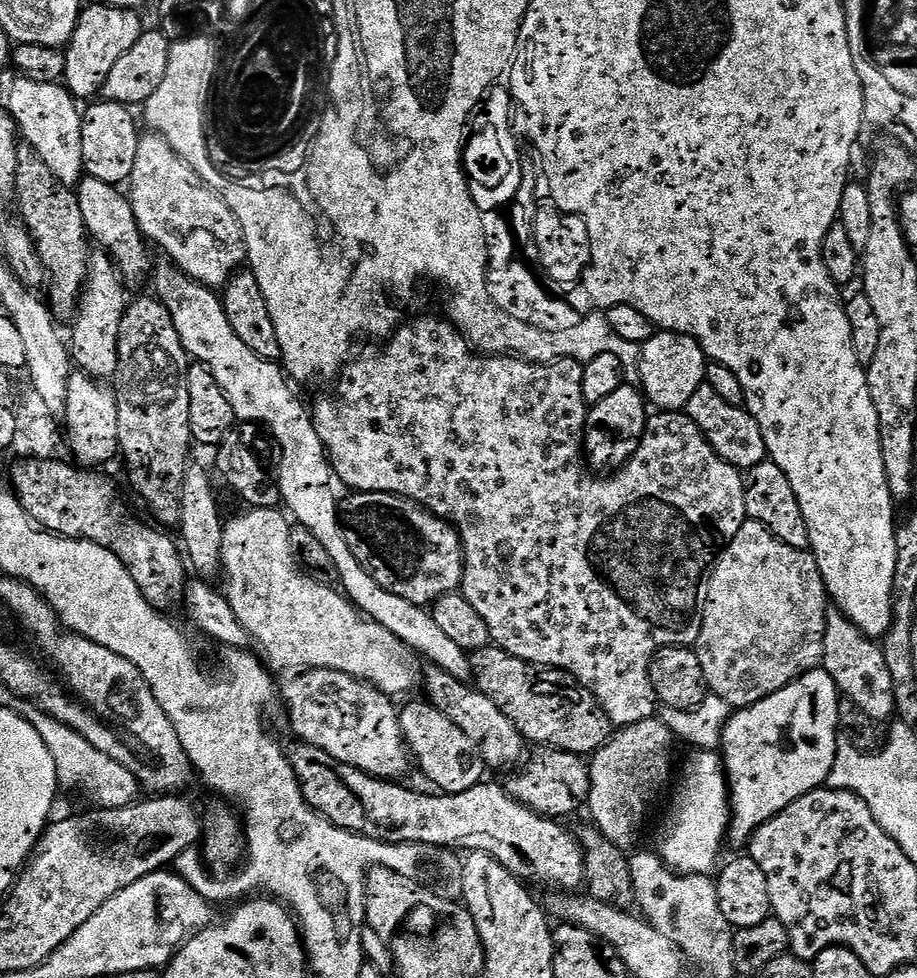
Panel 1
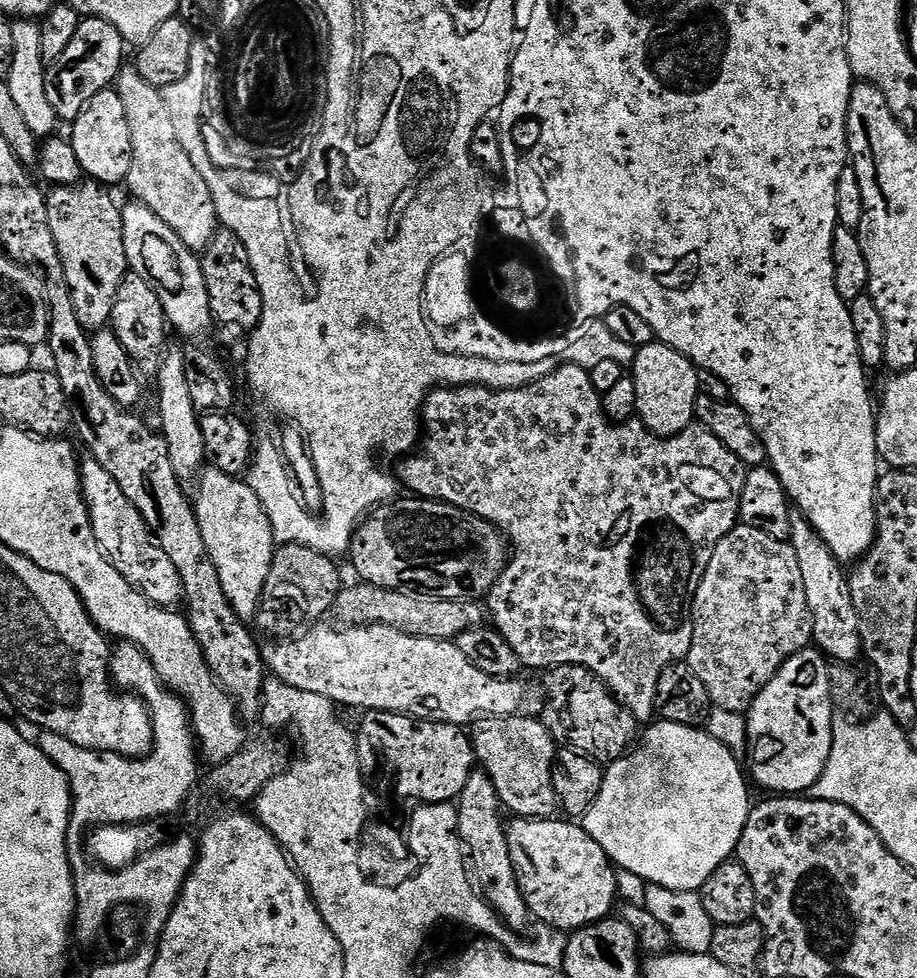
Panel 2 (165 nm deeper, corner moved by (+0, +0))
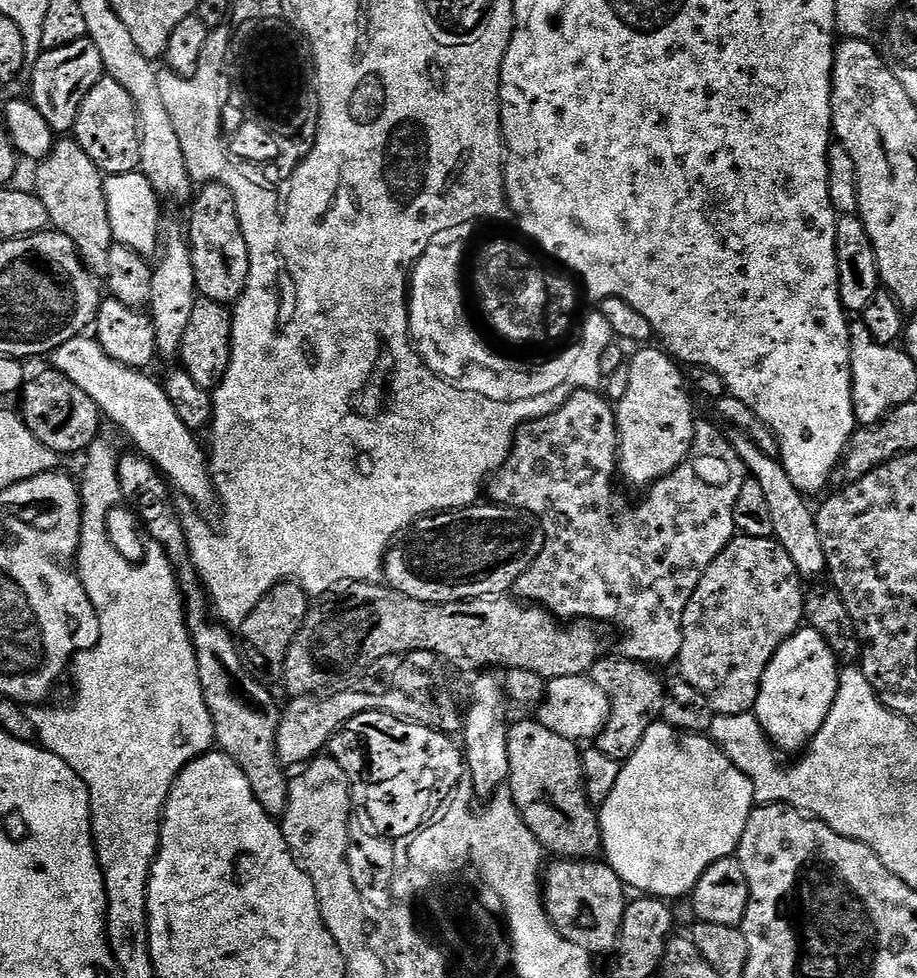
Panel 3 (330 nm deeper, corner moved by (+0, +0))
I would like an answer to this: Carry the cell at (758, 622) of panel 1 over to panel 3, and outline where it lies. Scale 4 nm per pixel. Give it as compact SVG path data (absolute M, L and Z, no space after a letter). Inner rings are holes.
M743 534L733 538L722 550L722 554L718 554L718 558L714 558L714 562L710 562L708 569L700 573L698 586L682 614L682 650L678 657L678 665L680 664L679 675L682 679L690 682L690 686L694 686L694 690L702 690L702 694L706 694L713 713L729 716L730 714L746 714L755 709L756 699L760 693L760 680L764 677L765 670L768 669L768 663L772 661L779 648L793 634L799 632L805 623L804 601L806 599L806 588L803 588L800 583L802 583L800 571L796 569L794 562L790 562L790 554L786 554L786 550L775 538L754 538Z

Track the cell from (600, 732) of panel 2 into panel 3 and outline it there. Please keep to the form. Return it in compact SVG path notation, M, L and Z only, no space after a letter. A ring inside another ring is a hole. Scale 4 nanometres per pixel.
M601 658L593 666L590 678L605 694L608 695L610 711L608 721L599 736L594 741L594 746L606 754L606 758L626 761L632 757L634 750L646 738L646 730L661 719L660 711L664 705L665 681L660 681L660 676L655 667L649 666L643 660L607 660Z

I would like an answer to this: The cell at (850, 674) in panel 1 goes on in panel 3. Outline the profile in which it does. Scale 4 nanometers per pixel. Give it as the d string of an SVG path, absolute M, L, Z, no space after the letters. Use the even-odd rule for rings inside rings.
M728 428L726 435L738 458L742 458L747 475L754 482L758 482L758 486L762 486L770 509L770 519L774 522L774 538L783 546L786 554L790 554L790 562L794 562L801 577L820 576L823 572L825 575L829 571L826 550L822 548L822 534L818 534L813 505L808 505L809 497L800 492L798 486L794 486L794 482L790 482L790 474L786 474L779 459L770 454L762 454L759 446L750 442L745 432L737 428Z

